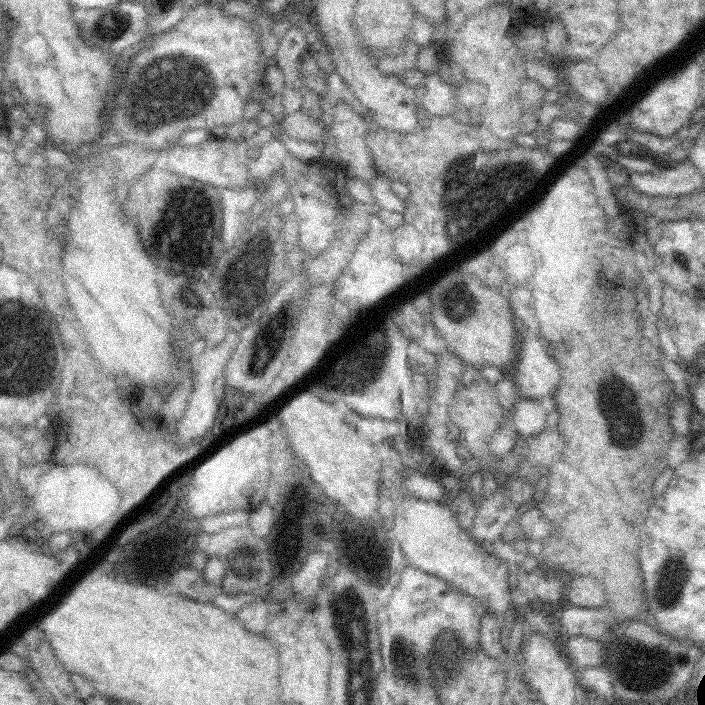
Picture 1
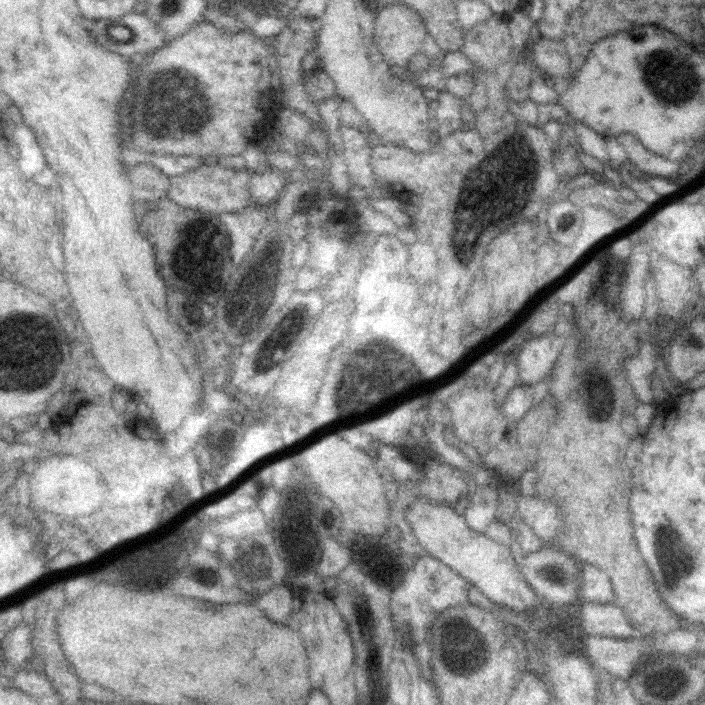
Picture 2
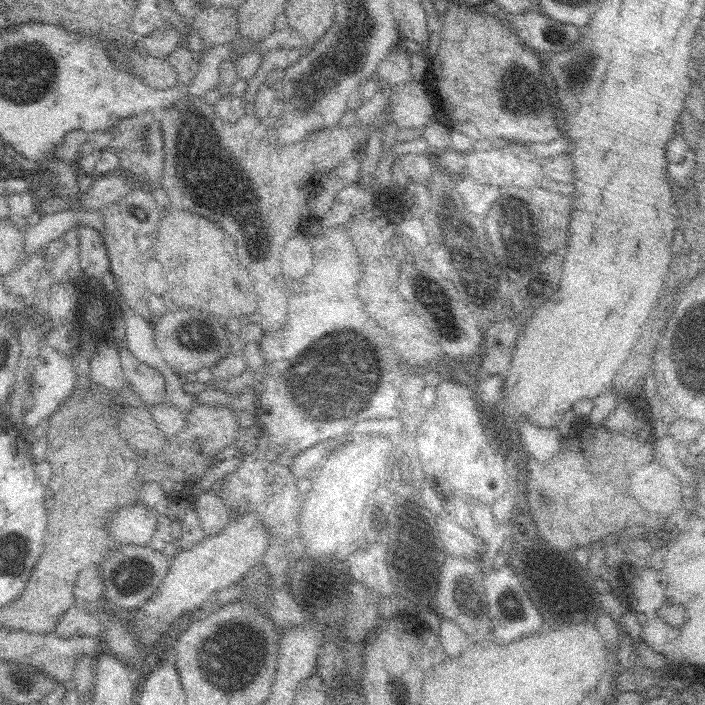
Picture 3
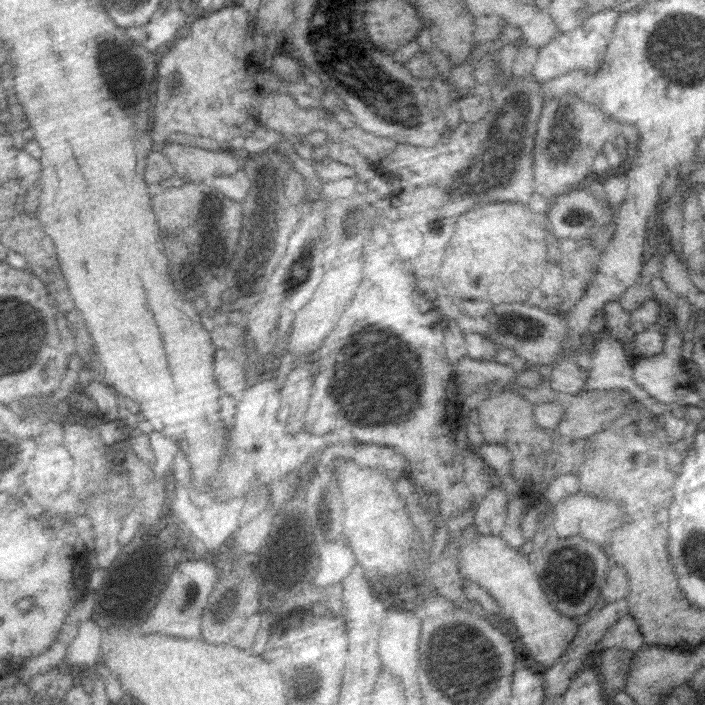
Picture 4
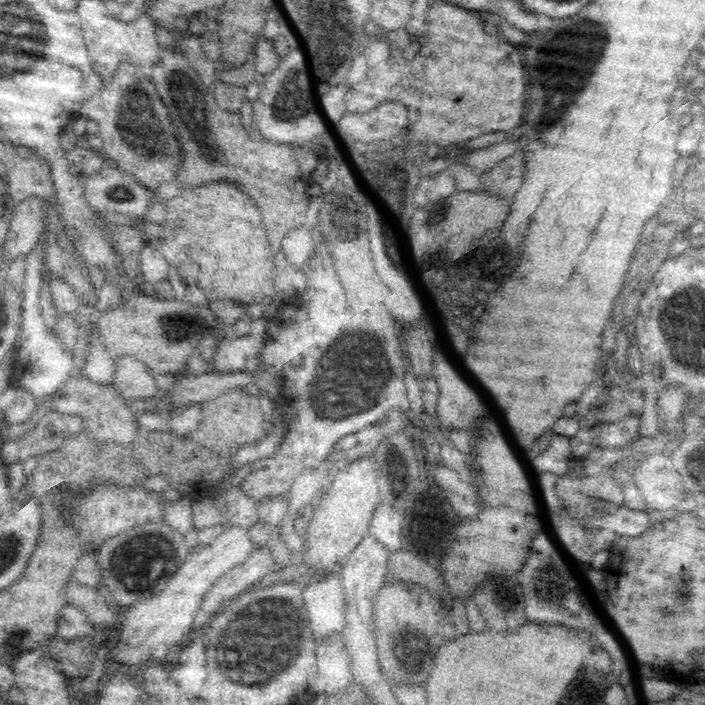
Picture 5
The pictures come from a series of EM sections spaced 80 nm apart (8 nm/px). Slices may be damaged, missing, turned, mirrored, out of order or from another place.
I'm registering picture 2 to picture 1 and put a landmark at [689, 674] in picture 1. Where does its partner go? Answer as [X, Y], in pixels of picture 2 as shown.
[703, 681]

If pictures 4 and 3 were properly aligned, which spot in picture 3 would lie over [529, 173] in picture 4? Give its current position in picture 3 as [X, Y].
[174, 175]

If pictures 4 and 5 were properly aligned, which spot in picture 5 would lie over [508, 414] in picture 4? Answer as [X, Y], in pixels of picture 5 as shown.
[233, 415]

